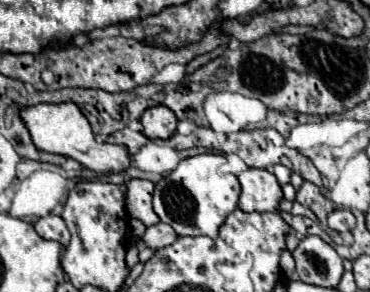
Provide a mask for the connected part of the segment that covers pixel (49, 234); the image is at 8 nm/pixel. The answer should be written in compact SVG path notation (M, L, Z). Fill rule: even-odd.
M49 214L49 216L39 218L35 222L35 230L45 240L55 240L55 242L61 242L63 246L69 244L69 230L67 230L67 226L65 226L61 216Z

